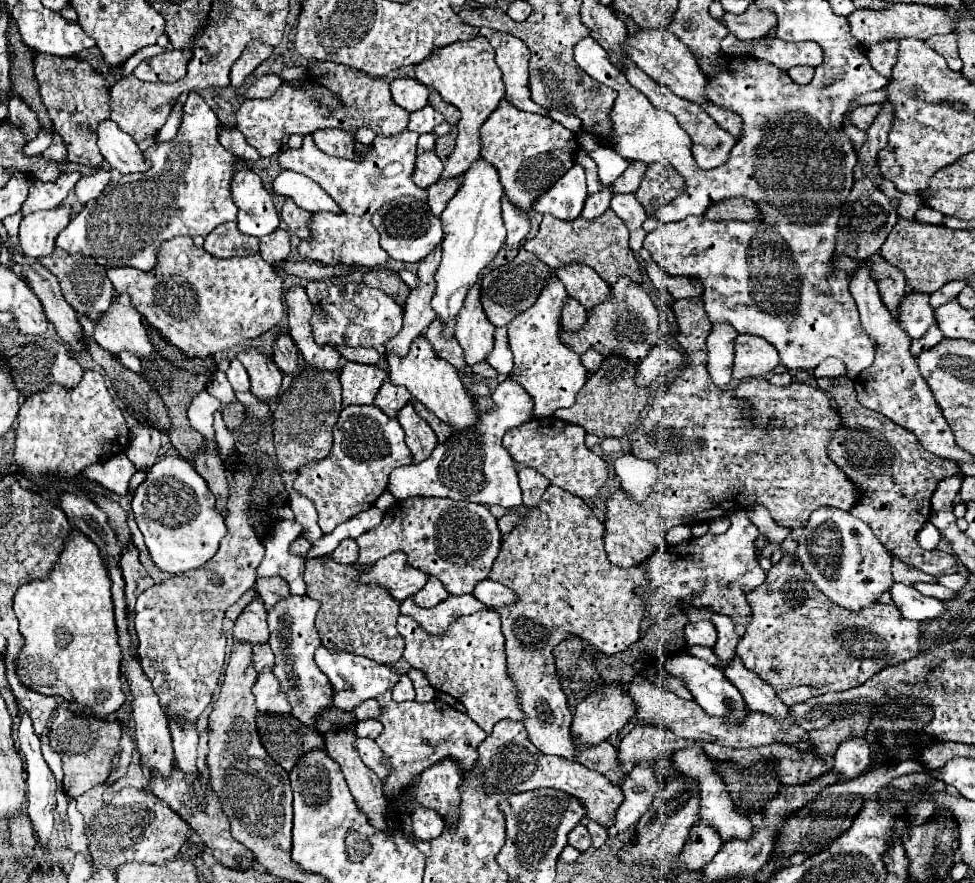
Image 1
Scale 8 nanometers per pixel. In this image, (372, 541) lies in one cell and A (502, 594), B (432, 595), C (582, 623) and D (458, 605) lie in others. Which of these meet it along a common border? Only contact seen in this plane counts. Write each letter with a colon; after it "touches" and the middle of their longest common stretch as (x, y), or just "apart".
A: touches (479, 582)
B: touches (441, 583)
C: touches (496, 557)
D: touches (461, 594)

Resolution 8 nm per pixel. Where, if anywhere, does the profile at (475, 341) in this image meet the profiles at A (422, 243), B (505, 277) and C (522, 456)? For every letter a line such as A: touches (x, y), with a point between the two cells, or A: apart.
A: apart
B: touches (483, 308)
C: apart

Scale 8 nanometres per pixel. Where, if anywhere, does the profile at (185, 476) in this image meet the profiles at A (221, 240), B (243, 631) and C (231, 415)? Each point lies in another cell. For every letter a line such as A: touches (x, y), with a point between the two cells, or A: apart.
A: apart
B: apart
C: apart

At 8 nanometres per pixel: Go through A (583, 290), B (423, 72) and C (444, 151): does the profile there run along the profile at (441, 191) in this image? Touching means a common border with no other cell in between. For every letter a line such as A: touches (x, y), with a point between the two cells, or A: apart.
A: apart
B: touches (451, 177)
C: apart

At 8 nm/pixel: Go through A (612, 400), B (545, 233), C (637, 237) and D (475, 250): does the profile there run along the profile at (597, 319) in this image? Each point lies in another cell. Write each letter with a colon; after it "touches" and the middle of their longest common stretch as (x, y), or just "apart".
A: touches (622, 356)
B: touches (629, 279)
C: apart
D: apart

